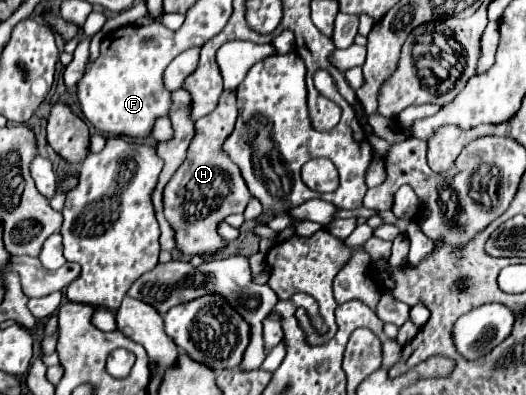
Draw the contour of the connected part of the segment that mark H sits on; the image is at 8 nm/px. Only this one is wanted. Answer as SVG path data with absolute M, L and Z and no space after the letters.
M224 91L218 107L196 121L196 137L190 143L188 157L164 189L164 215L176 231L176 249L184 255L206 255L224 249L226 241L216 233L216 225L226 215L244 213L252 197L238 165L222 149L234 129L236 113L236 91Z

